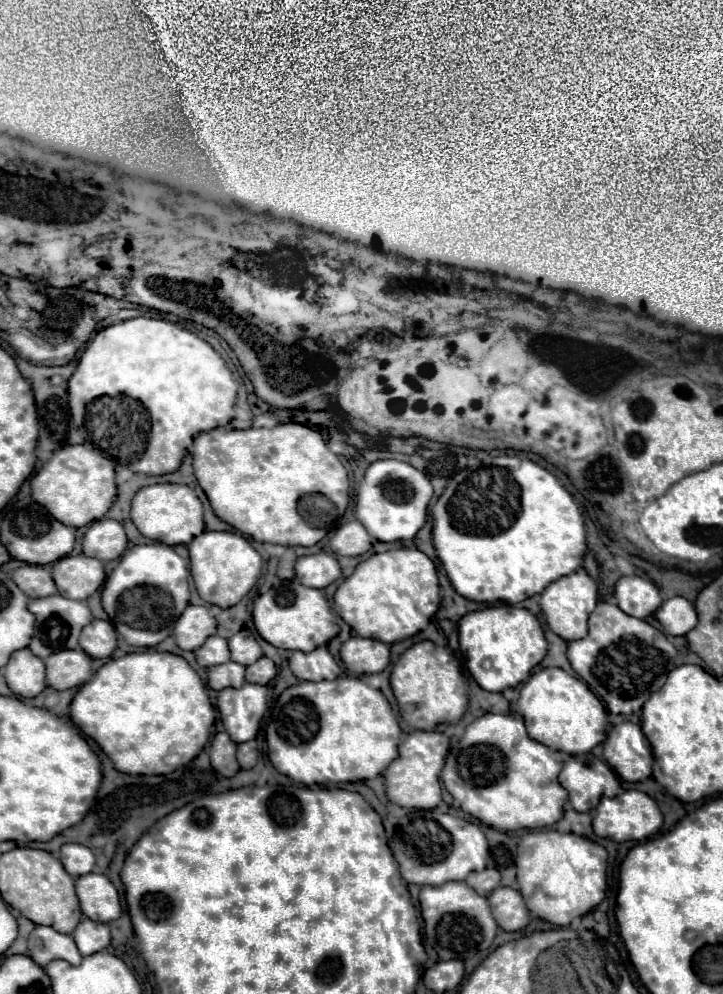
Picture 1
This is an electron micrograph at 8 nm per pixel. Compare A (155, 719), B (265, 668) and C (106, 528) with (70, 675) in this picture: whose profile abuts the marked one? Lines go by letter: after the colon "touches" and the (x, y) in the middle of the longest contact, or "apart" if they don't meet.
A: touches (86, 681)
B: apart
C: apart

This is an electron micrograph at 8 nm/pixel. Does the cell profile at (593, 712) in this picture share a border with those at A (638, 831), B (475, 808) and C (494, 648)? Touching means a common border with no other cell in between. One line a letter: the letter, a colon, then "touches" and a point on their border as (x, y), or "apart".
A: apart
B: touches (530, 737)
C: touches (529, 678)

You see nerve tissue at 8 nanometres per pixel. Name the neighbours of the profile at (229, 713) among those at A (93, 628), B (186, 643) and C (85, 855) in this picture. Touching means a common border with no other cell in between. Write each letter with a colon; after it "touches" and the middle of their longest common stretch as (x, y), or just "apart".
A: apart
B: apart
C: apart

